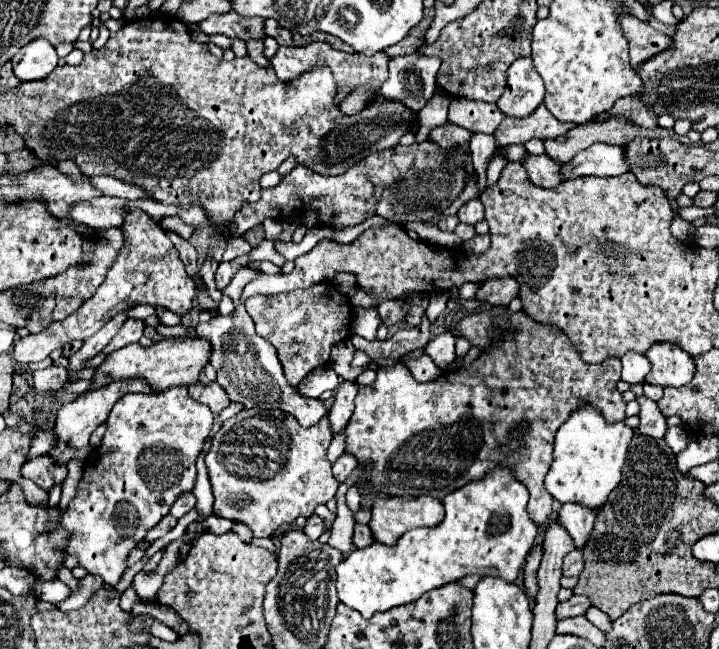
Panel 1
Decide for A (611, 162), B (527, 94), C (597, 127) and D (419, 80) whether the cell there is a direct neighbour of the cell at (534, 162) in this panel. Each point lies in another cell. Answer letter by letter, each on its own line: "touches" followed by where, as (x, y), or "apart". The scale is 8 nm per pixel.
A: touches (560, 173)
B: apart
C: touches (553, 159)
D: apart

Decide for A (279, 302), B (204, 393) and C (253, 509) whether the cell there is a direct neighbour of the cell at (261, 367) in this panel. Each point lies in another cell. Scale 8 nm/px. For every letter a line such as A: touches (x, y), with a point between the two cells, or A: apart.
A: touches (270, 343)
B: touches (223, 390)
C: touches (286, 412)

